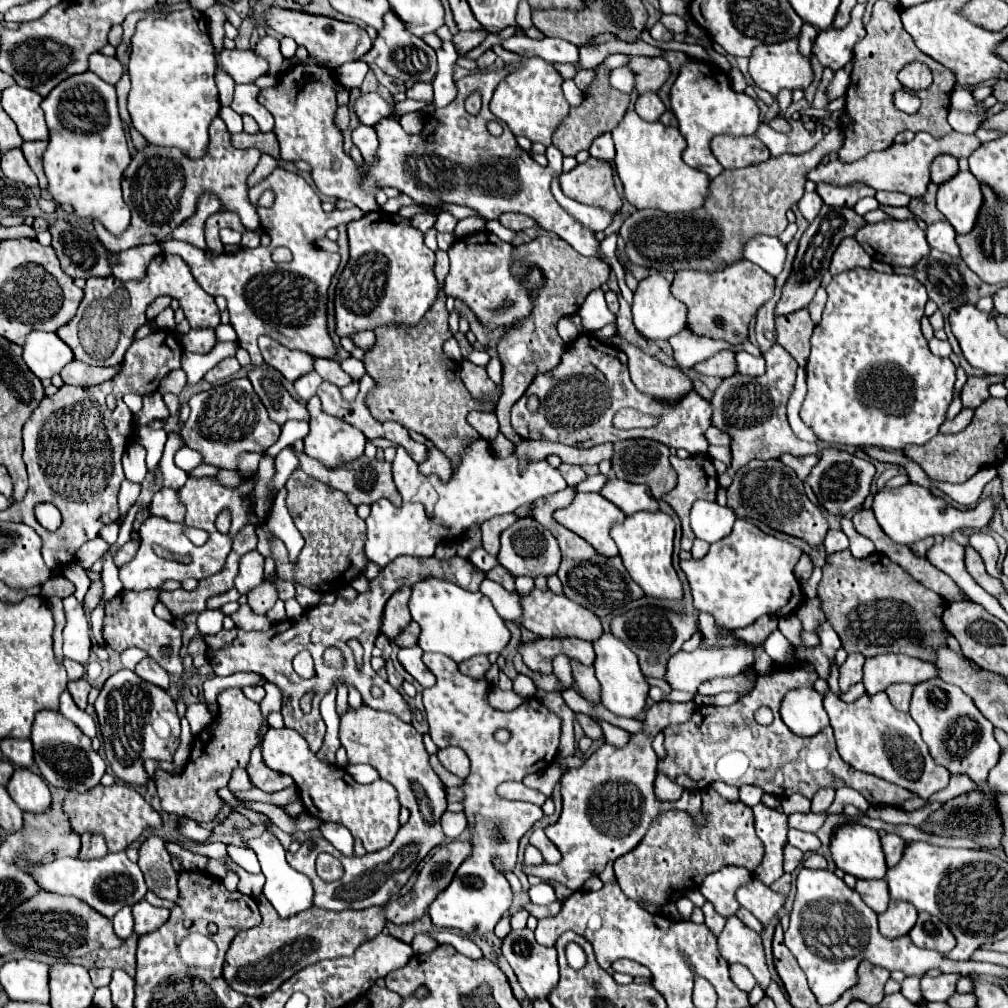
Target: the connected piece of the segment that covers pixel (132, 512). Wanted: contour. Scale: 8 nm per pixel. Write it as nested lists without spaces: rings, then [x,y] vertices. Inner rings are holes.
[[[136,503],[134,504],[134,506],[132,506],[132,508],[130,508],[124,522],[120,526],[117,541],[113,545],[110,545],[110,548],[107,550],[106,554],[116,553],[130,539],[132,525],[135,520],[136,514],[140,508],[144,509],[146,506],[146,503],[141,503],[140,505]]]

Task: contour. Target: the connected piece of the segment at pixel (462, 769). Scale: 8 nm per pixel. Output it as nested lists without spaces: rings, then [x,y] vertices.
[[[444,748],[438,750],[438,760],[444,764],[444,768],[458,778],[466,778],[470,772],[470,760],[460,748]]]

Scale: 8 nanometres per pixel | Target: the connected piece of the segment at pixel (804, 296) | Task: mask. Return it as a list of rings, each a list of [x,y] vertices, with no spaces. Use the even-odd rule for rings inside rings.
[[[826,204],[820,208],[820,214],[814,218],[814,222],[806,228],[806,232],[800,238],[800,246],[798,246],[792,274],[790,274],[788,282],[784,284],[784,292],[782,292],[780,302],[776,304],[776,316],[796,312],[796,310],[806,308],[810,304],[810,300],[814,298],[814,292],[820,286],[822,274],[828,270],[834,250],[838,248],[838,244],[844,238],[854,236],[856,230],[860,230],[860,226],[866,226],[866,220],[862,216],[858,216],[852,208],[832,208]]]

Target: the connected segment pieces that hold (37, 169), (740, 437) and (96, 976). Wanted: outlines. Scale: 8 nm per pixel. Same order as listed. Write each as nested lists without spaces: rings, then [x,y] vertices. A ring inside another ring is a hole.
[[[24,142],[22,144],[22,152],[24,152],[30,168],[38,176],[40,188],[46,188],[46,176],[42,172],[42,154],[44,154],[44,150],[46,150],[46,142]]]
[[[776,342],[766,352],[766,374],[760,378],[734,374],[724,378],[722,384],[716,388],[712,398],[712,426],[718,426],[722,432],[732,436],[732,470],[736,472],[752,458],[770,460],[780,458],[780,454],[788,452],[792,456],[808,456],[816,454],[818,448],[814,442],[802,442],[790,428],[786,416],[786,404],[794,390],[798,362]],[[756,382],[762,388],[756,388]]]
[[[100,968],[100,970],[90,970],[90,978],[94,982],[96,988],[100,986],[108,986],[110,978],[112,978],[112,968]]]

